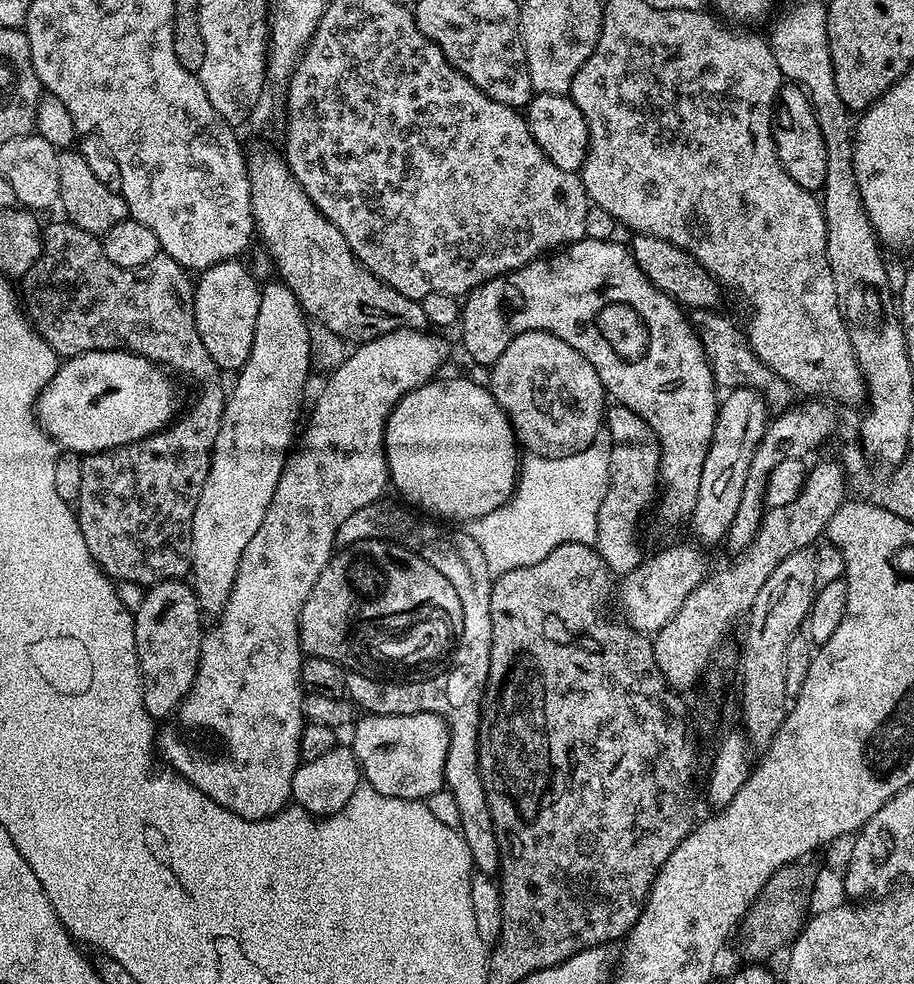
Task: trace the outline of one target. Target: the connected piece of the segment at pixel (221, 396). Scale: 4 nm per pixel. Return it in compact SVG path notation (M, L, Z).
M60 218L57 224L43 229L40 256L32 271L23 276L22 284L22 307L33 328L55 350L57 357L123 350L153 360L173 373L181 372L196 384L204 384L197 390L192 405L185 412L183 409L162 431L110 452L85 455L78 501L82 538L86 538L86 546L90 546L90 554L100 571L113 581L151 586L161 584L163 580L187 577L192 567L194 510L208 477L226 399L226 388L216 381L217 366L210 354L206 354L206 346L202 346L202 338L196 329L196 293L189 269L163 254L137 268L114 266L114 262L106 258L103 243L93 233Z

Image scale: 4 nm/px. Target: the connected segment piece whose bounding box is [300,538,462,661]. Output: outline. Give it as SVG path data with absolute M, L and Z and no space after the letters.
M383 538L357 539L341 547L322 570L318 582L314 582L314 590L310 590L310 598L306 598L300 611L300 647L310 656L343 661L350 644L348 631L352 616L380 616L380 612L396 612L400 608L420 604L420 600L432 600L432 604L448 608L456 628L462 628L462 602L458 602L458 590L454 590L454 586L450 586L450 582L446 582L446 578L442 578L430 562L403 544Z

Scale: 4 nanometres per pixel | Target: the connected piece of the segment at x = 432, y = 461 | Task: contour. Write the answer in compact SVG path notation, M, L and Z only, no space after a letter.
M433 378L427 384L423 384L422 387L415 388L410 394L403 396L394 406L394 410L388 419L388 425L384 427L384 455L388 458L388 474L391 487L393 489L396 487L405 496L403 499L409 505L415 506L417 509L425 508L425 510L420 510L428 514L435 514L437 517L449 516L452 519L449 521L452 522L465 522L478 516L488 515L502 507L506 501L511 500L512 492L516 488L516 477L518 475L518 455L516 456L518 441L516 439L516 431L512 429L508 416L502 410L502 406L498 406L498 402L493 398L491 391L485 385L483 388L482 385L475 384L472 380L440 379Z

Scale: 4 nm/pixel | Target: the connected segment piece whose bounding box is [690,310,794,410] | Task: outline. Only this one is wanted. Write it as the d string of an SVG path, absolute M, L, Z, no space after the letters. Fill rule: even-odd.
M696 310L691 313L690 319L696 329L696 337L700 340L702 350L708 359L717 385L721 389L752 388L759 392L769 405L776 410L784 410L793 403L794 389L778 374L771 372L767 366L752 353L752 349L742 339L731 322L724 316L719 316L716 310ZM792 400L792 401L791 401Z

